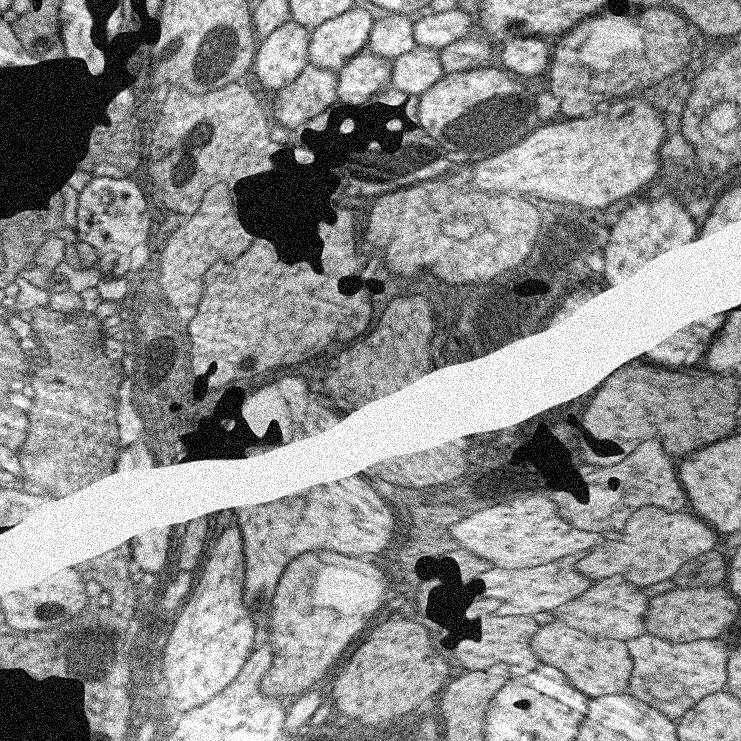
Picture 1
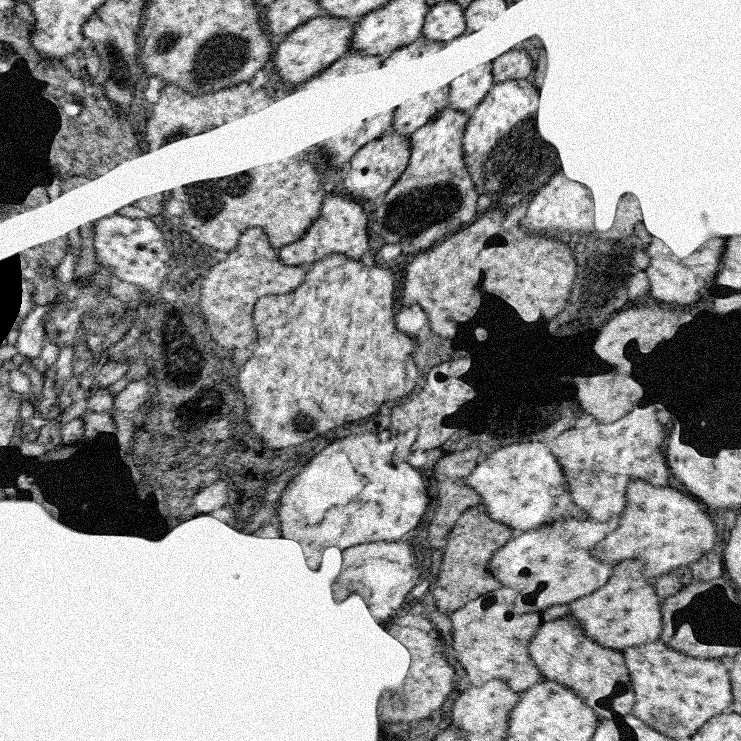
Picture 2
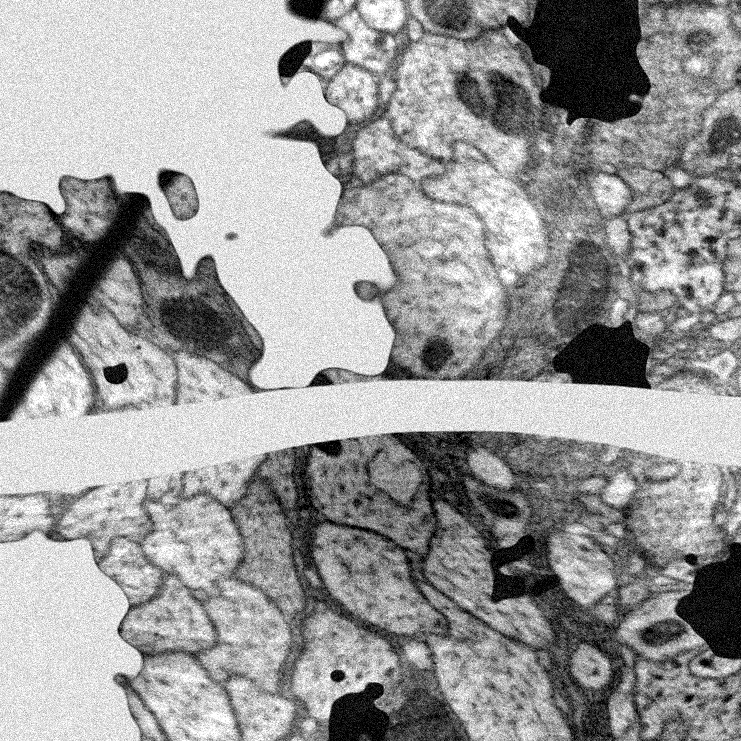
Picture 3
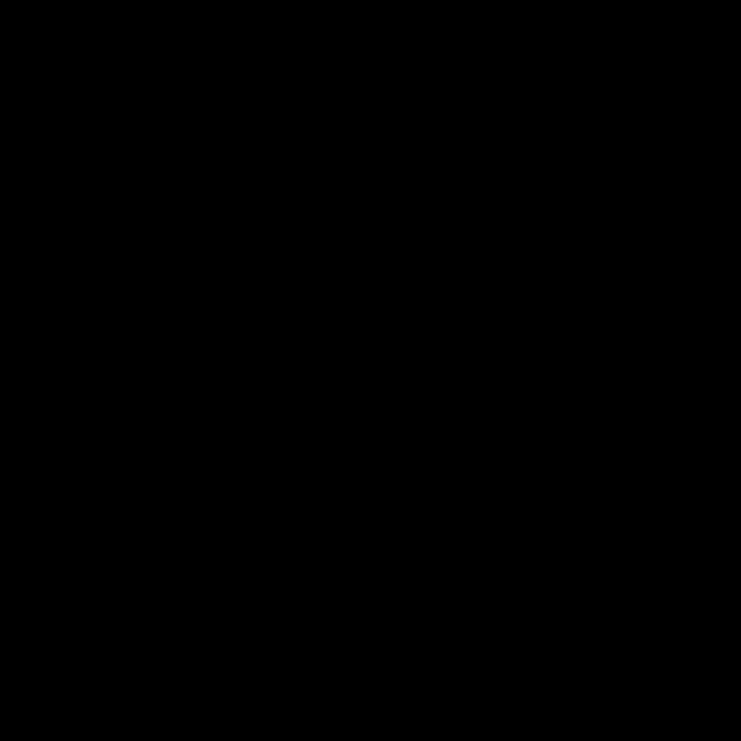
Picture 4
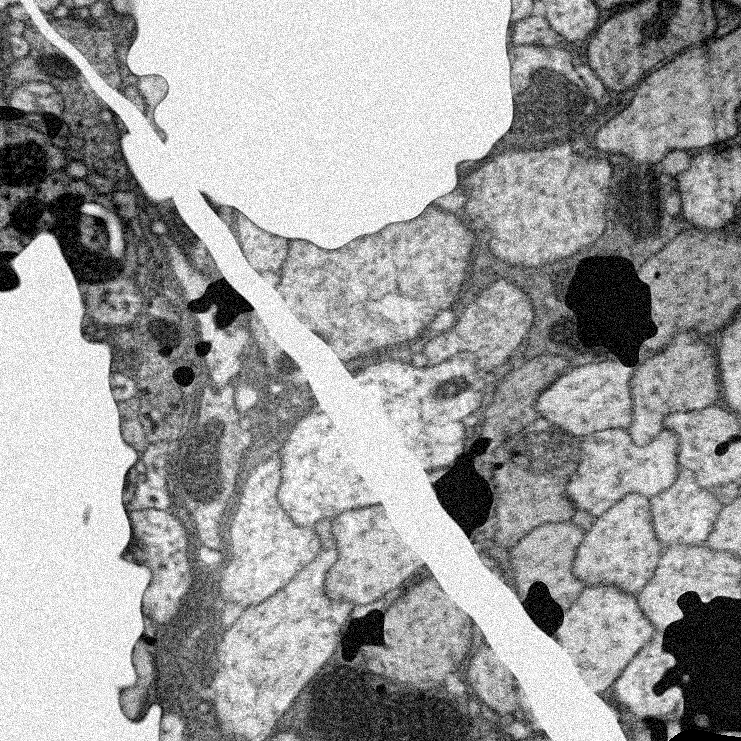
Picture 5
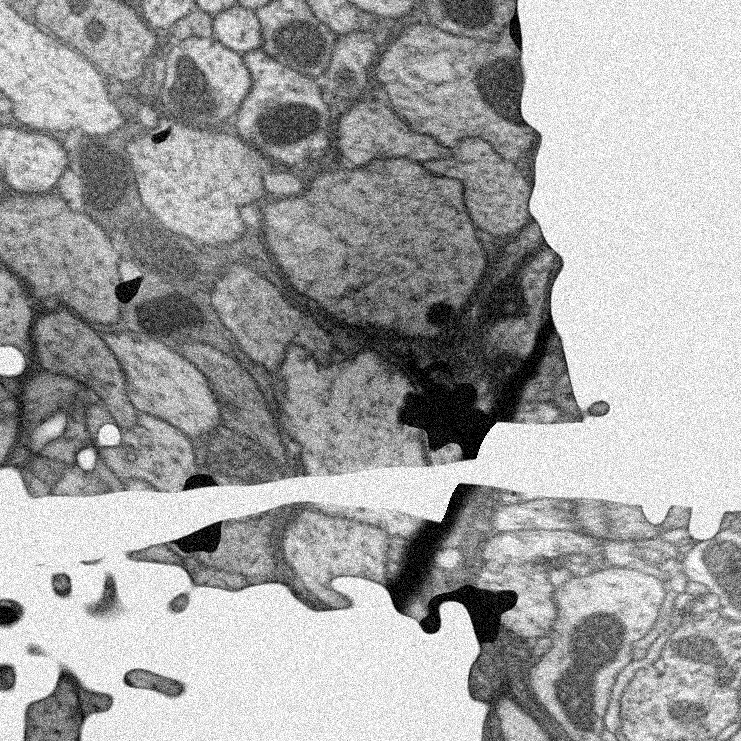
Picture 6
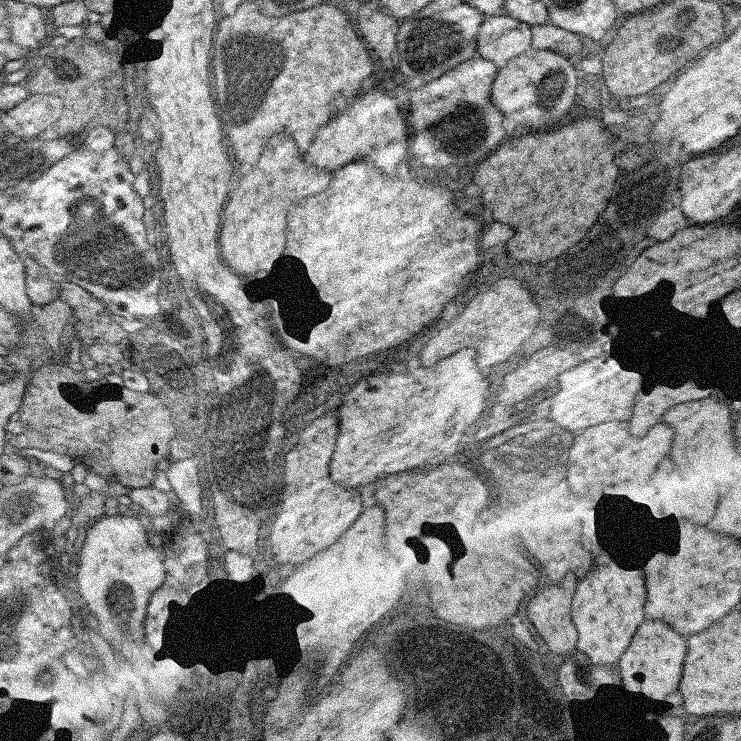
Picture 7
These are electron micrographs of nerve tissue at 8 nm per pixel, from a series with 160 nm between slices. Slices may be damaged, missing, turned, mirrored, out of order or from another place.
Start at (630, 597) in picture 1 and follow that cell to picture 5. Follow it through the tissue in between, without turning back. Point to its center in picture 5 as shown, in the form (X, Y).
(683, 515)

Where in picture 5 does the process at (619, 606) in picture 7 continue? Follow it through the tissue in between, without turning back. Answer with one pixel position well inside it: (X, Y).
(599, 634)

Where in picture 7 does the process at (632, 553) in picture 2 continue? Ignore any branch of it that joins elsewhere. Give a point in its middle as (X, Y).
(703, 449)

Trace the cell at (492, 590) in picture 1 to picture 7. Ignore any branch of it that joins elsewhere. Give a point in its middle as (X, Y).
(603, 452)

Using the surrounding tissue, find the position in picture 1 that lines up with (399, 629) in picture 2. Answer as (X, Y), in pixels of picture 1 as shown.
(398, 623)

